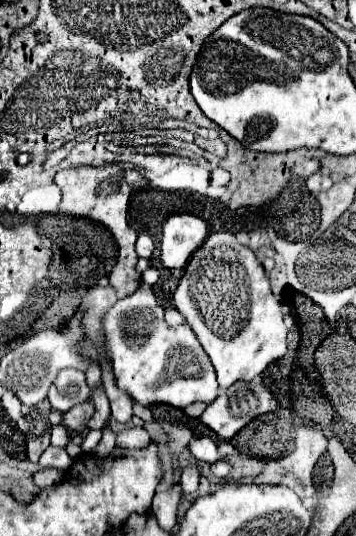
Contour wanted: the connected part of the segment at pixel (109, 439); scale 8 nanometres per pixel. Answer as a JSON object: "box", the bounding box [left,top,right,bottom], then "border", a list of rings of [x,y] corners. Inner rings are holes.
{"box":[93,426,115,458],"border":[[[105,426],[105,428],[103,428],[103,438],[101,438],[101,442],[97,444],[97,448],[93,450],[93,454],[95,454],[97,458],[103,458],[103,456],[107,456],[113,448],[115,448],[115,434],[113,434],[113,430],[111,430],[109,426]]]}

